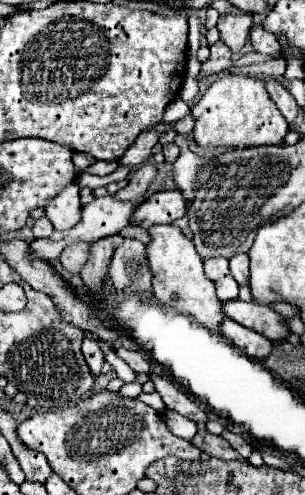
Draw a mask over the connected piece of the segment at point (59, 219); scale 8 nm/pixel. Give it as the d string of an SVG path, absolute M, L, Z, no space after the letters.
M72 181L70 185L66 185L66 189L62 189L62 193L48 201L44 213L56 231L64 231L80 221L80 207L82 205L78 197L78 183Z

